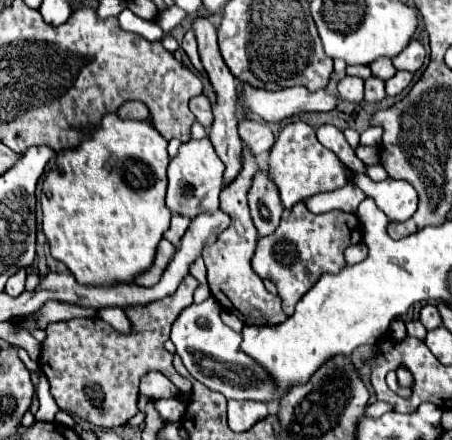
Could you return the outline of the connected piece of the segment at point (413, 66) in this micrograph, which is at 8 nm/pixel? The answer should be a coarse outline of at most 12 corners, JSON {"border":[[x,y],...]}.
{"border":[[411,41],[395,59],[395,69],[415,73],[425,61],[425,49]]}

